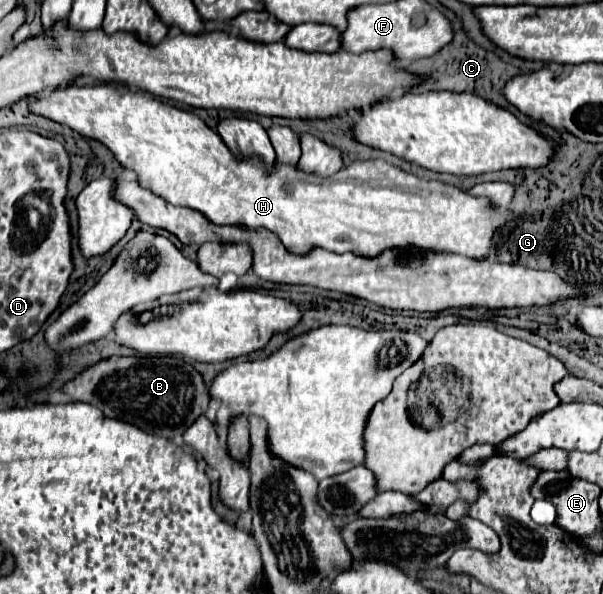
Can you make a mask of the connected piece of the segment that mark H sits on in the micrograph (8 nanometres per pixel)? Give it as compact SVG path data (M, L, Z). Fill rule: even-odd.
M112 84L56 88L50 96L34 100L30 110L68 126L82 136L96 138L106 144L122 162L122 166L136 172L136 178L144 188L150 188L158 196L170 200L170 204L200 210L214 224L244 224L248 228L266 228L296 254L304 254L310 248L320 246L338 254L356 252L358 256L378 256L386 248L414 244L420 248L456 252L482 260L494 252L492 234L502 224L512 220L508 212L492 210L486 198L474 198L454 186L416 178L384 160L356 162L328 178L298 172L296 166L274 166L274 172L268 176L260 158L238 162L222 138L212 132L196 114L162 104L144 94L120 94Z

